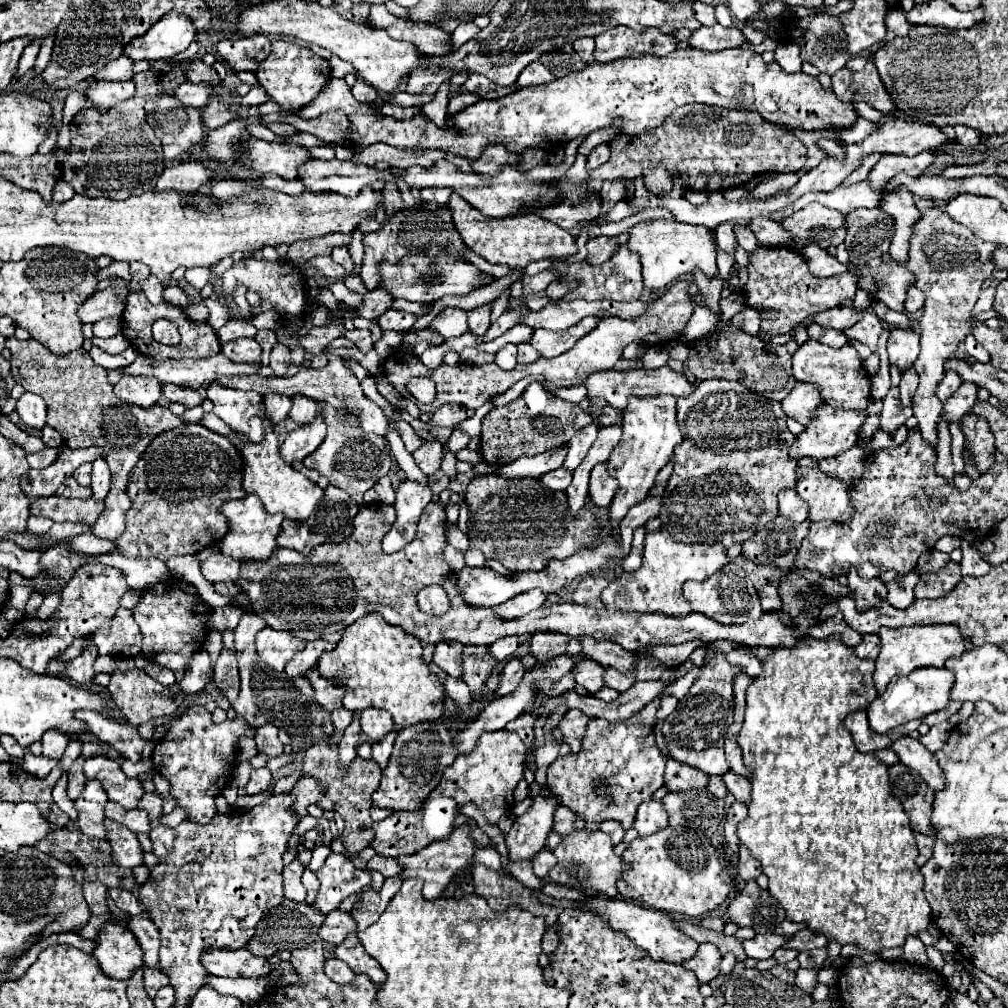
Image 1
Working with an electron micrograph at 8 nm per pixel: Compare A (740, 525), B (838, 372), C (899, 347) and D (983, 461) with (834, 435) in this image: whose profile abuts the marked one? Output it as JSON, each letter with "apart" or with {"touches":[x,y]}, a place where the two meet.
{"A":{"touches":[789,449]},"B":{"touches":[844,408]},"C":"apart","D":"apart"}

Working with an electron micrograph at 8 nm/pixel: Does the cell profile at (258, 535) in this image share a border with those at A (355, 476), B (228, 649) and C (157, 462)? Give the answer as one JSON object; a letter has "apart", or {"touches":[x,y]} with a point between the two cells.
{"A":"apart","B":"apart","C":{"touches":[226,516]}}

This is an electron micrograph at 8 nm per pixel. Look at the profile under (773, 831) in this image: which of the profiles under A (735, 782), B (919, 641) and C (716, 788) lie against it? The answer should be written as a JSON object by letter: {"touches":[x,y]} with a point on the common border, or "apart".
{"A":{"touches":[750,792]},"B":{"touches":[873,679]},"C":"apart"}

